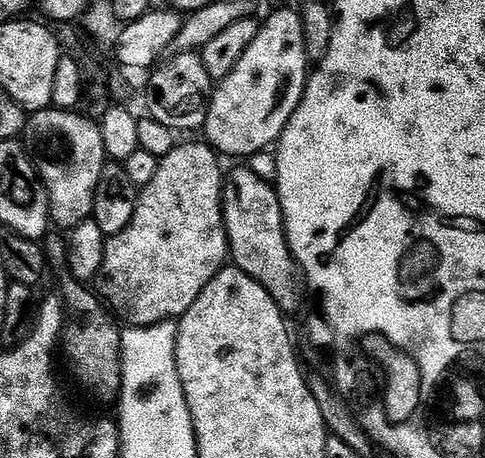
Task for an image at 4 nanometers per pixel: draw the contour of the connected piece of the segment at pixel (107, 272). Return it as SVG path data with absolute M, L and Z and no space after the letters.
M207 142L184 143L181 147L180 144L173 146L171 153L165 159L160 160L160 164L152 180L139 192L138 198L136 199L134 217L130 221L130 225L126 225L126 229L122 229L122 233L111 236L107 240L104 249L102 269L100 270L98 278L95 280L94 287L101 300L106 304L109 312L121 324L127 325L128 327L152 327L156 323L179 320L181 315L188 312L190 305L194 305L194 301L198 301L202 289L206 289L209 281L218 272L224 270L226 264L229 262L228 234L226 233L226 225L224 224L224 184L226 182L226 171L220 168L220 162L222 162L221 156Z

